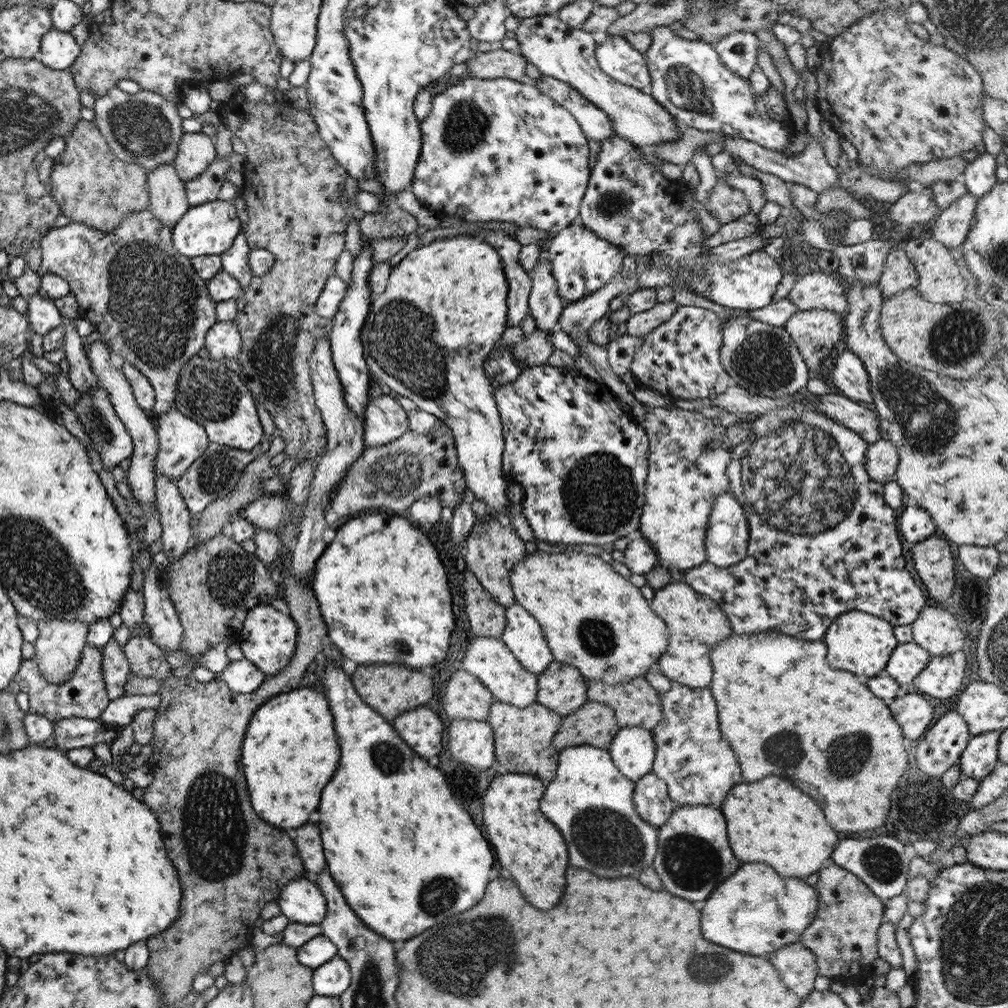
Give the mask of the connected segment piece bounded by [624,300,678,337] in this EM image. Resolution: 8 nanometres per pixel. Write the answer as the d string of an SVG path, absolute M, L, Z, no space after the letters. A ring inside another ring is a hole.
M673 301L664 304L656 303L650 309L632 313L625 320L625 333L628 336L644 337L657 326L661 326L665 319L668 319L678 306Z

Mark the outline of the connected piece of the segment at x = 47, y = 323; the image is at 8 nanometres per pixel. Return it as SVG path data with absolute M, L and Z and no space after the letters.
M40 293L31 295L27 302L26 319L31 331L45 335L62 324L62 319L51 299Z

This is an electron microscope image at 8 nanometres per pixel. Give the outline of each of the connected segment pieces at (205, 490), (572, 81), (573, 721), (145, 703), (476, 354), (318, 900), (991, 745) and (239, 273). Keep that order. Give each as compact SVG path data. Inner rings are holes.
M208 442L202 455L199 455L175 482L186 509L191 514L199 514L209 503L218 503L220 499L229 494L235 483L238 483L244 466L250 460L253 460L253 456L249 451Z
M554 14L520 18L517 28L511 36L517 40L519 54L522 58L527 59L542 75L568 84L583 96L585 100L588 100L591 104L594 104L607 114L614 128L613 135L624 138L627 142L631 142L632 145L643 149L649 149L651 146L661 142L675 140L676 137L681 135L681 132L678 132L678 126L674 124L675 119L673 119L673 116L670 116L660 104L657 104L651 95L633 88L631 85L621 84L619 81L616 81L599 70L594 55L596 44L590 33L567 26Z
M587 700L562 717L551 743L557 752L569 746L593 746L607 751L619 728L608 706Z
M155 693L152 695L121 695L108 702L108 705L101 711L98 719L103 724L124 727L131 722L133 715L139 709L155 709L159 704L160 696Z
M474 234L449 236L442 239L436 239L427 245L423 245L422 247L418 247L407 253L401 262L397 263L396 266L391 267L385 289L382 293L375 296L371 301L371 304L369 304L369 310L366 314L365 322L363 322L363 326L361 326L359 339L361 346L363 347L365 362L369 372L374 374L377 381L382 384L386 391L389 391L394 396L398 395L407 398L419 410L432 414L442 421L445 426L449 427L456 450L458 467L462 472L464 483L466 484L467 490L469 490L470 497L485 501L487 506L494 510L492 517L495 517L503 526L510 526L513 529L509 517L503 515L505 514L505 511L512 511L504 495L504 490L508 482L503 474L501 464L502 450L504 447L502 426L497 406L495 406L495 402L493 402L493 388L491 387L488 378L484 375L482 367L484 359L491 353L495 342L497 342L497 339L500 338L507 326L505 325L505 322L507 322L506 295L508 292L508 285L503 273L504 267L501 264L501 260L499 260L499 256L497 256L497 251L493 250L493 247L489 246L489 243L481 242L481 240L483 240L482 236ZM501 508L503 509L503 513L497 515L497 510Z
M309 875L288 882L277 898L280 914L289 922L319 924L326 913L326 902Z
M1000 731L972 736L958 759L960 774L981 780L999 763L997 743Z
M244 228L241 233L233 239L231 246L224 250L220 255L222 270L234 277L241 288L247 289L249 282L254 278L251 270L248 268L247 258L251 248L247 246L244 237Z

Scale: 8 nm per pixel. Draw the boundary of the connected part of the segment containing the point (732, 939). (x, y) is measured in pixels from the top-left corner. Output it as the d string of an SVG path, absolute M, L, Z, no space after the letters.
M755 862L755 864L741 864L739 870L725 882L721 882L709 894L701 908L701 936L713 944L723 948L731 948L743 954L753 956L767 956L770 952L791 942L799 942L800 934L810 926L817 910L816 890L807 886L805 879L787 878L783 880L773 868Z

